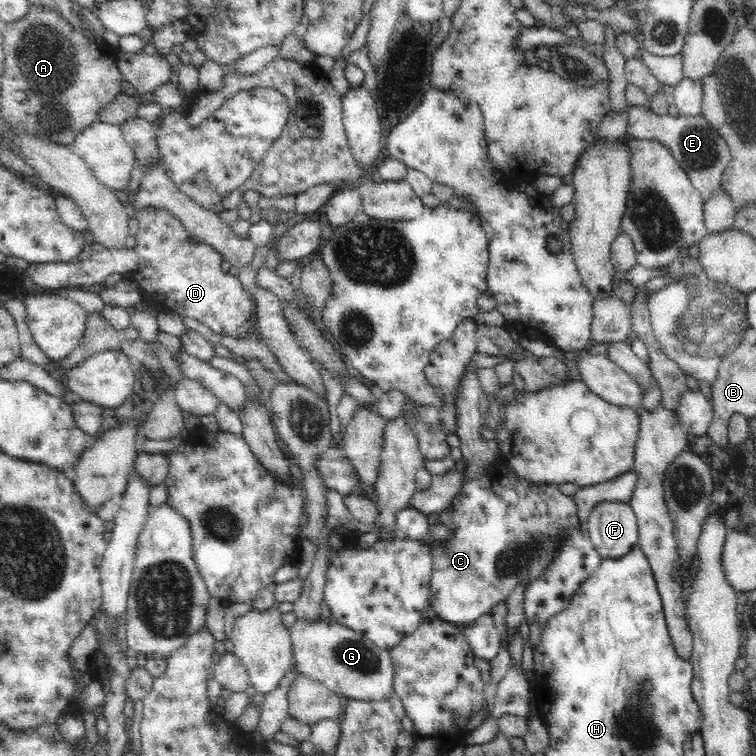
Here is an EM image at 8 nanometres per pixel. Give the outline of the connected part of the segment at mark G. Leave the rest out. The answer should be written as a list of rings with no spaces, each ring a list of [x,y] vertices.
[[[296,619],[295,623],[287,628],[292,643],[291,672],[302,674],[321,682],[326,688],[337,692],[343,700],[384,700],[394,693],[394,667],[389,650],[382,650],[362,633],[338,624],[332,619]]]

